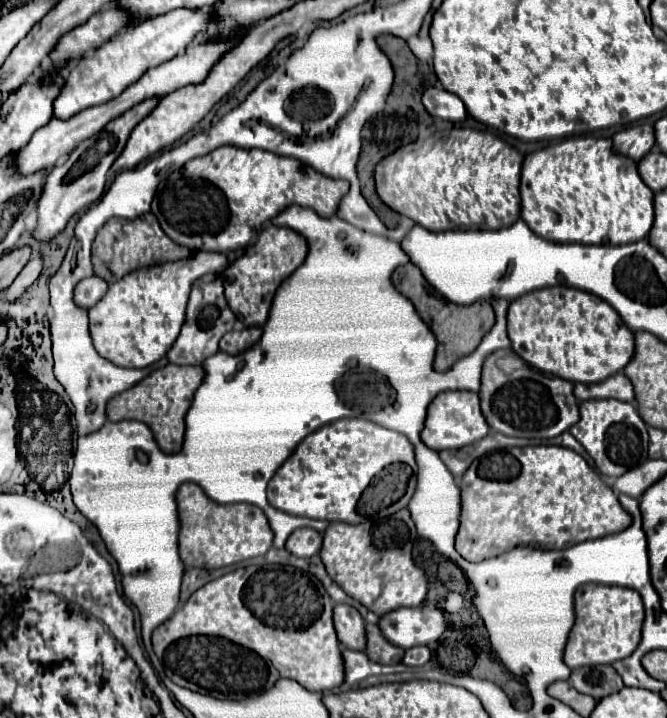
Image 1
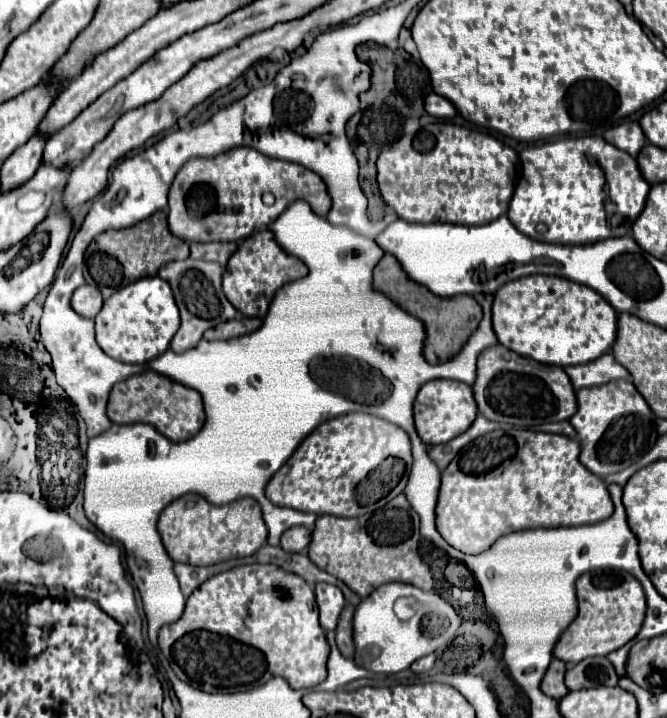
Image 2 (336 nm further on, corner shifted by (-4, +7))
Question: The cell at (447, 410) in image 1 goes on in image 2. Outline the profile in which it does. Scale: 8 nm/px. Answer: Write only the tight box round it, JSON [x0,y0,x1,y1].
[413,380,477,446]

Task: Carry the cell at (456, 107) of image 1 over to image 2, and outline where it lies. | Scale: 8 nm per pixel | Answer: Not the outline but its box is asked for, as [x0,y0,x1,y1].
[425,92,455,118]

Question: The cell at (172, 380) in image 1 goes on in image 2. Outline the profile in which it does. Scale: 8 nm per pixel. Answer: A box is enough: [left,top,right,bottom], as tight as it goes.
[107,370,205,442]

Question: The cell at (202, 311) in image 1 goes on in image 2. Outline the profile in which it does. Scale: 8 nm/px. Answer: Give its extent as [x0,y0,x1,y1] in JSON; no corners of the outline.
[159,258,237,352]

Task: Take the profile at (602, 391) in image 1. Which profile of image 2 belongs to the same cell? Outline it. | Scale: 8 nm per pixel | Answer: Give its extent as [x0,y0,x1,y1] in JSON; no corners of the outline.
[565,352,629,390]

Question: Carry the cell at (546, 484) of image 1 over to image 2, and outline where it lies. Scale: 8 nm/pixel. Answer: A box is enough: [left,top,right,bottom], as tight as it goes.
[435,418,613,554]

